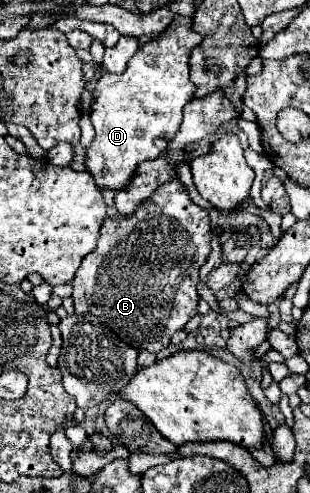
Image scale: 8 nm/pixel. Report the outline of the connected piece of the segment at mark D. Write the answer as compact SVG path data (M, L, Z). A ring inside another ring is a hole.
M177 17L171 27L167 27L157 39L147 41L127 63L127 69L121 75L105 73L93 89L93 105L91 105L91 123L95 127L95 139L85 149L85 169L93 175L99 191L123 189L133 177L137 165L147 159L155 159L161 151L167 149L171 137L179 131L181 111L185 103L191 101L195 93L195 85L189 81L189 51L201 43L201 35L191 29L189 17Z

